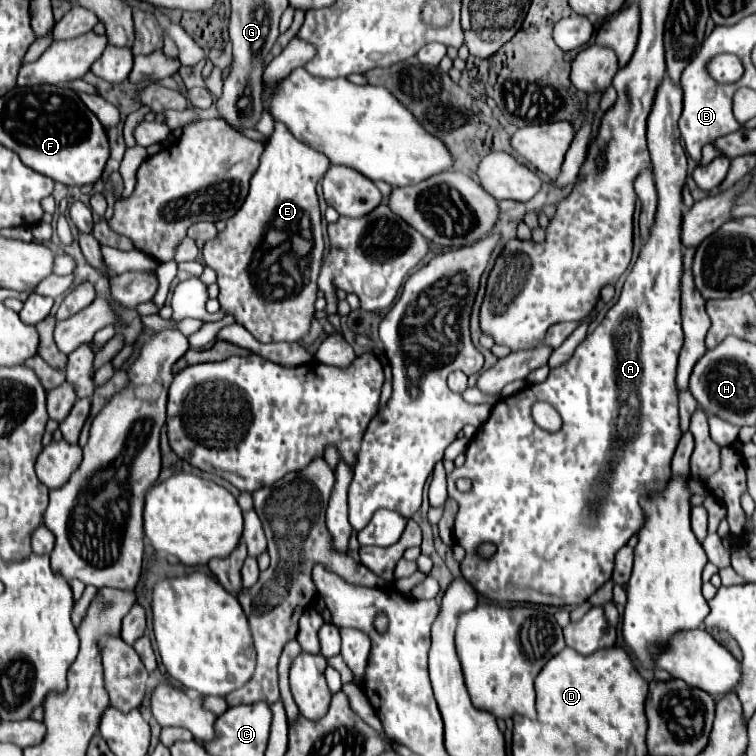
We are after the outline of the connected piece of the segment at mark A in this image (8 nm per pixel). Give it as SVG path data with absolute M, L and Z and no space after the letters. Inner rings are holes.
M665 78L657 90L655 102L653 102L653 110L647 118L647 148L651 154L651 164L653 164L653 176L655 176L655 186L657 186L657 212L655 212L655 222L649 228L649 238L645 240L641 254L631 270L631 274L627 276L623 290L617 298L617 302L611 306L611 310L605 314L603 322L591 332L587 334L587 338L577 346L575 354L571 356L571 360L555 370L549 372L547 380L541 384L529 384L525 386L519 394L511 396L511 398L501 398L493 410L489 420L477 430L477 434L471 438L469 446L467 446L467 460L461 468L455 468L451 474L447 474L447 492L451 498L455 498L459 502L459 512L455 518L455 542L461 544L465 548L465 558L461 562L461 574L473 584L473 588L485 596L487 600L495 600L495 602L531 602L531 604L547 604L547 606L579 606L581 602L585 602L595 590L599 590L613 572L613 558L617 554L619 548L623 548L627 544L627 540L639 532L641 524L643 524L643 510L639 506L639 498L647 496L655 490L661 490L669 476L671 476L671 458L673 452L679 444L681 438L681 426L679 426L679 412L677 412L677 358L679 358L679 350L683 346L683 330L681 330L681 316L679 316L679 298L681 298L681 290L679 290L679 282L681 282L681 218L683 218L683 186L685 186L685 176L687 176L687 154L681 146L679 140L679 128L677 128L677 120L681 116L681 106L683 106L683 90L681 86L675 86L669 78ZM535 402L549 402L563 418L563 426L559 432L547 432L543 428L539 428L533 418L531 418L531 406ZM623 406L627 406L627 414L623 416L621 410ZM459 478L469 478L471 480L471 490L469 492L459 492L455 482ZM481 544L493 544L497 550L493 556L483 558L477 554Z

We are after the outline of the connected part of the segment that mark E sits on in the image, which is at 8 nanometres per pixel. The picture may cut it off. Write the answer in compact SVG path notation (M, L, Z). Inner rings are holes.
M277 122L261 156L261 166L251 178L251 188L245 202L237 214L227 220L225 230L219 232L215 240L207 240L201 248L205 266L217 274L217 300L221 310L225 310L227 316L233 316L237 324L249 330L263 344L297 342L311 330L311 320L315 316L317 278L325 244L315 186L327 168L329 160L323 154L293 138L285 124Z

